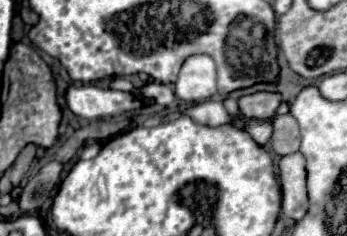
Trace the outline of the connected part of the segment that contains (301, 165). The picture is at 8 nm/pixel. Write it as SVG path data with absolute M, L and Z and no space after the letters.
M300 152L288 154L280 160L280 184L282 184L282 216L300 220L308 212L306 160Z

